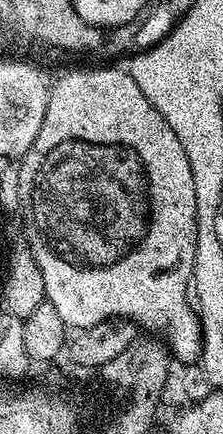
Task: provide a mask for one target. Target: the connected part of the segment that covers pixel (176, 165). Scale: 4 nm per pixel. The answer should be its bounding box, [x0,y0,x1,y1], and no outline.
[18,67,202,363]

